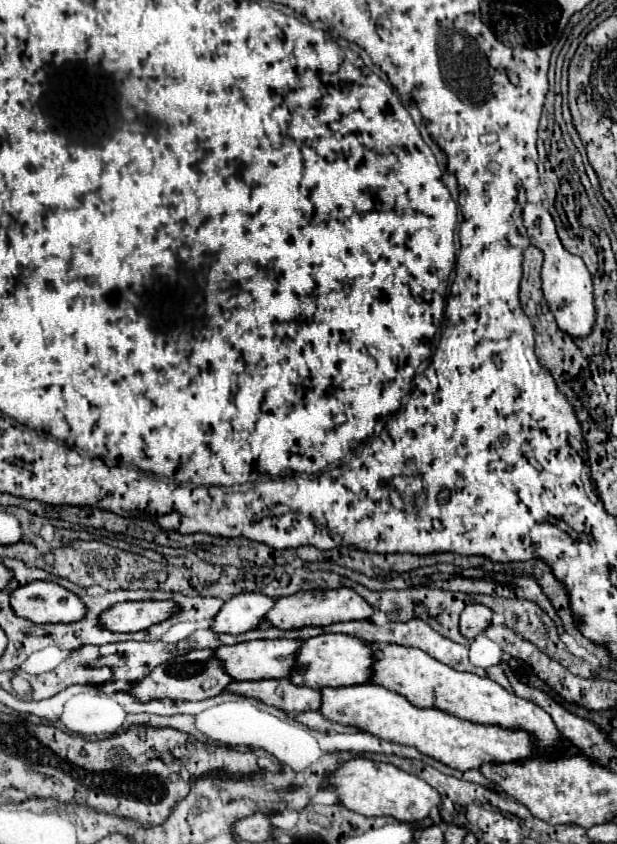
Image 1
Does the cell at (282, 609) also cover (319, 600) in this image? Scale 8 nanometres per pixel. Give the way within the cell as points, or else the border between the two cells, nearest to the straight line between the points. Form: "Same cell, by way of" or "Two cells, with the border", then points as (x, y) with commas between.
Same cell, by way of (300, 615)

